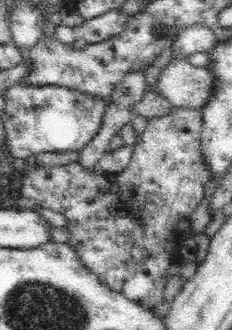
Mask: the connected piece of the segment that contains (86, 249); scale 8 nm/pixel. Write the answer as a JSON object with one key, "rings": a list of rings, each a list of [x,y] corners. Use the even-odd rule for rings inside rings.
{"rings":[[[173,108],[164,117],[148,120],[145,130],[136,136],[131,146],[133,155],[123,171],[91,171],[78,161],[61,166],[36,164],[22,173],[16,186],[17,195],[67,219],[67,226],[63,227],[70,234],[67,245],[77,253],[82,265],[99,278],[99,282],[147,309],[154,309],[165,301],[163,290],[171,278],[167,270],[171,265],[183,262],[180,255],[183,242],[176,226],[179,222],[189,223],[191,215],[206,196],[207,182],[215,177],[201,153],[201,115],[200,108]]]}

